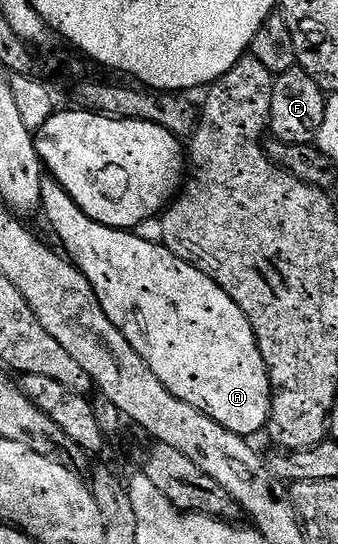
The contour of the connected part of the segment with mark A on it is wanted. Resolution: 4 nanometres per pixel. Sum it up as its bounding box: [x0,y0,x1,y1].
[40,178,270,437]

